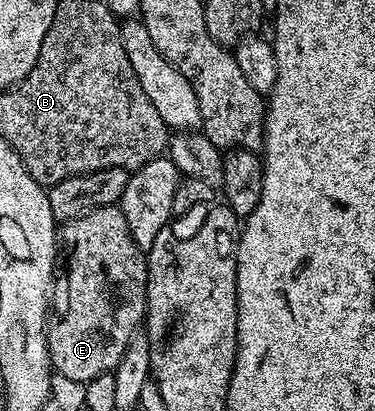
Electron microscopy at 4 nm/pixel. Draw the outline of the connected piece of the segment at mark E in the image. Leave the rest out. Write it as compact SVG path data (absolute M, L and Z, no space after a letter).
M119 205L94 208L74 220L63 223L58 230L58 265L52 279L52 293L50 295L50 313L48 316L48 359L52 362L52 369L56 374L69 377L70 380L81 383L94 380L94 376L106 374L115 370L122 360L122 352L130 344L132 338L137 337L139 328L146 318L146 299L148 296L148 259L145 251L134 244L134 236L130 236L130 228L126 228L126 216L122 216Z

